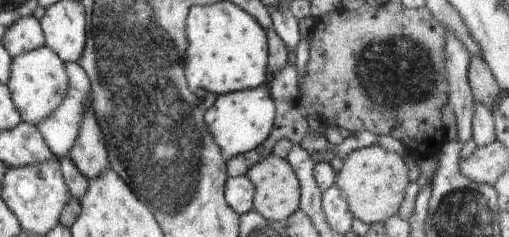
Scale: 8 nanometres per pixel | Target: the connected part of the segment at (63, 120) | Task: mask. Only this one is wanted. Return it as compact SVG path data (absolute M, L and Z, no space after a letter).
M80 63L65 64L68 90L62 104L44 122L35 126L57 158L68 156L74 146L82 118L91 107L91 82Z

